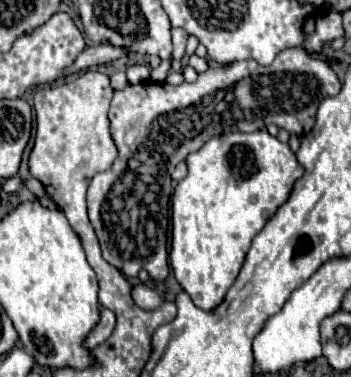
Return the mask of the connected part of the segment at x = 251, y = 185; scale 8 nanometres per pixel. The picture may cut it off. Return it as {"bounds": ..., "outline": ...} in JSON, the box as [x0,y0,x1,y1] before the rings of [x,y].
{"bounds":[171,130,305,310],"outline":[[[257,130],[251,134],[231,132],[223,136],[215,136],[197,152],[187,156],[187,176],[175,186],[171,198],[172,232],[171,232],[171,268],[181,284],[181,288],[191,296],[193,304],[201,310],[213,310],[221,300],[225,300],[225,292],[231,288],[233,280],[239,276],[241,264],[249,252],[249,244],[257,232],[267,224],[269,216],[285,204],[293,184],[303,176],[305,168],[295,158],[295,152],[267,130]]]}

